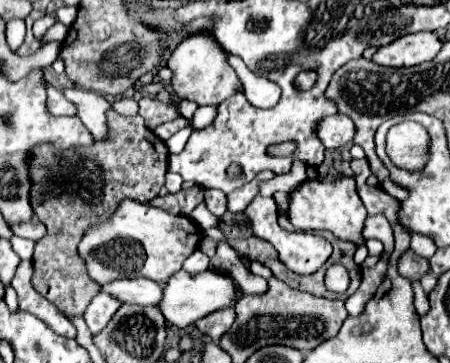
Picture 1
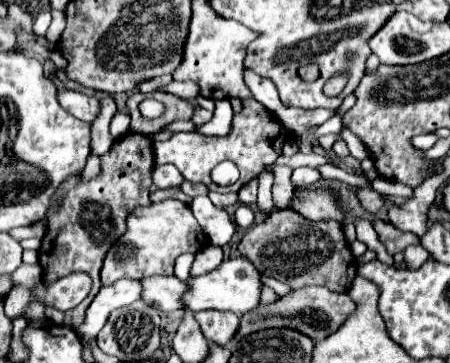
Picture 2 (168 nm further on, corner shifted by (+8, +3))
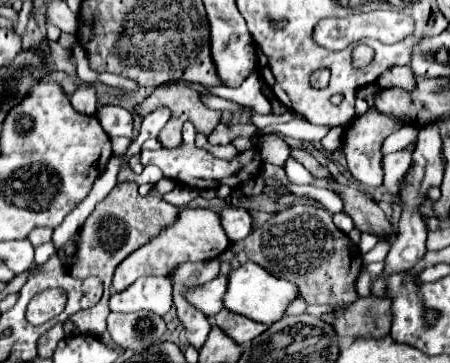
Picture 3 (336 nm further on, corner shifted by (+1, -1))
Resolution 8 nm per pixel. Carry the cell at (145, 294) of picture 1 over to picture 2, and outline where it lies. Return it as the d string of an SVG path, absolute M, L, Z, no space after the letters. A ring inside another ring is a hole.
M150 276L142 280L142 286L142 300L152 306L156 304L156 308L162 312L178 310L180 296L184 290L188 290L188 284L176 276Z

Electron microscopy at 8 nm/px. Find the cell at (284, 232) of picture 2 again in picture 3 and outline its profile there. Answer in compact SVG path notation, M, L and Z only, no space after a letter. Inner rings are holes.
M289 206L239 242L239 250L245 250L249 260L275 278L297 284L307 304L345 306L357 298L355 280L363 268L359 250L349 236L333 224L333 216L321 206Z

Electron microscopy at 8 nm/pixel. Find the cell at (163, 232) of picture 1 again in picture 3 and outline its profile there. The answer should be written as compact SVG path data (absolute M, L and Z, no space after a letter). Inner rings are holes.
M183 208L179 210L179 216L173 224L165 226L161 234L157 234L153 240L131 252L115 270L113 276L113 288L123 290L131 286L141 276L171 276L173 270L177 270L185 262L201 262L209 258L217 258L221 252L225 252L229 246L229 240L219 228L219 218L213 210L203 208Z

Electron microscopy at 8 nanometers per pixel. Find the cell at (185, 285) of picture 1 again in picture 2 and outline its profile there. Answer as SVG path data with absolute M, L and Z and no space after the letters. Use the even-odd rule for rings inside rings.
M248 258L224 260L212 272L198 276L198 278L190 278L188 286L190 286L190 290L184 294L184 308L192 310L192 312L220 310L220 312L244 314L244 312L250 312L252 308L260 306L262 280L260 280L260 272L254 268L254 264Z

